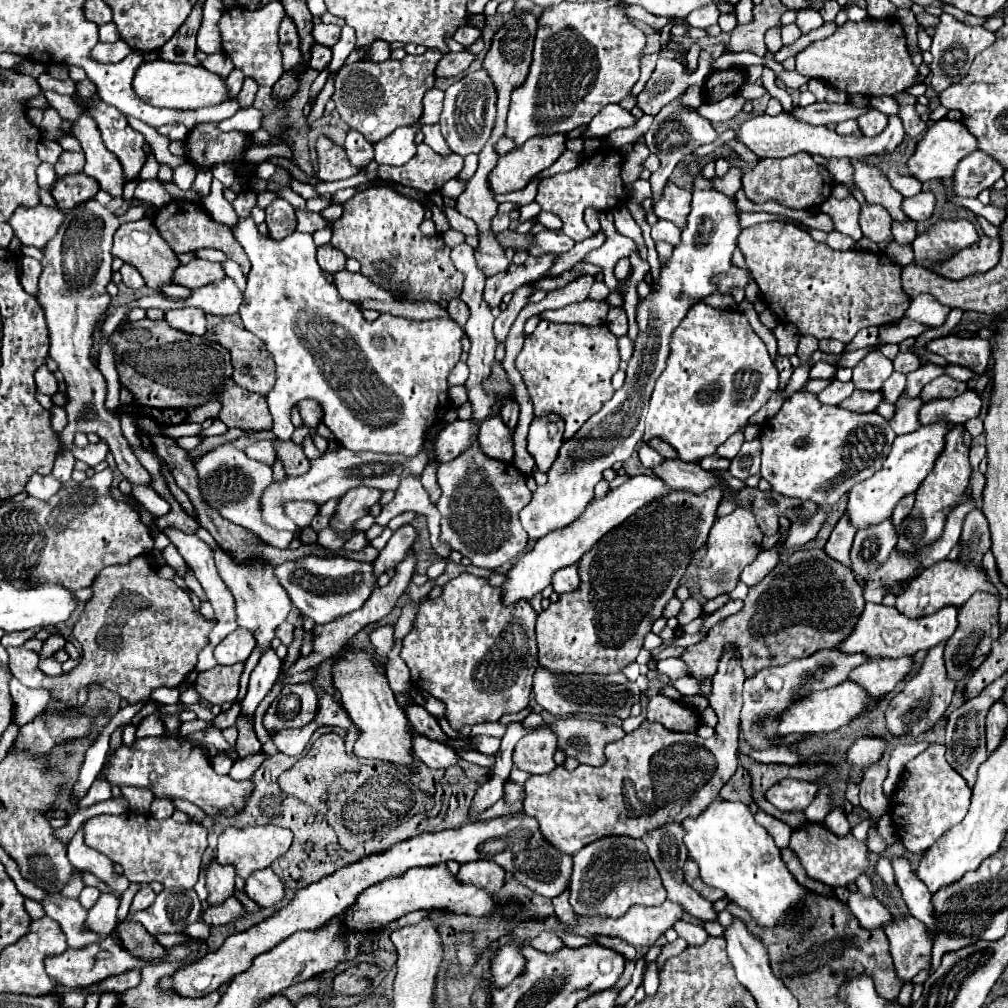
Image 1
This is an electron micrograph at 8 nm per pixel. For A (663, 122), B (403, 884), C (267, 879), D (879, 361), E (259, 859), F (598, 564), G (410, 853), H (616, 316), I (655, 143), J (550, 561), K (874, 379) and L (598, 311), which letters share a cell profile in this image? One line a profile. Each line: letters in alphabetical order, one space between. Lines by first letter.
A I
B
C
D K
E
F
G
H
J
L

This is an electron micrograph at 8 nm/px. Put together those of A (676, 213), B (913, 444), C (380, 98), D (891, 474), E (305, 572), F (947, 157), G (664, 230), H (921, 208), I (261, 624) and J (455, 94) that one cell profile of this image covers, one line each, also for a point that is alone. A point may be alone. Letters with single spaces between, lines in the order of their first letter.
A
B D
C
E
F
G
H
I
J

